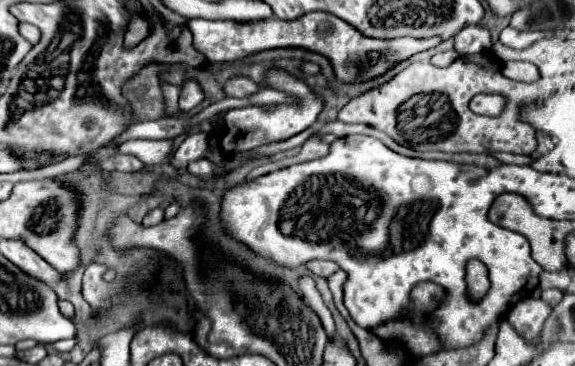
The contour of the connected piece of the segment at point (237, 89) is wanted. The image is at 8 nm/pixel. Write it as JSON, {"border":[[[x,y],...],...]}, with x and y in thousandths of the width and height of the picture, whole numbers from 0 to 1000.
{"border":[[[409,208],[398,216],[390,238],[393,262],[409,268],[433,265],[450,246],[452,235],[426,208]]]}

